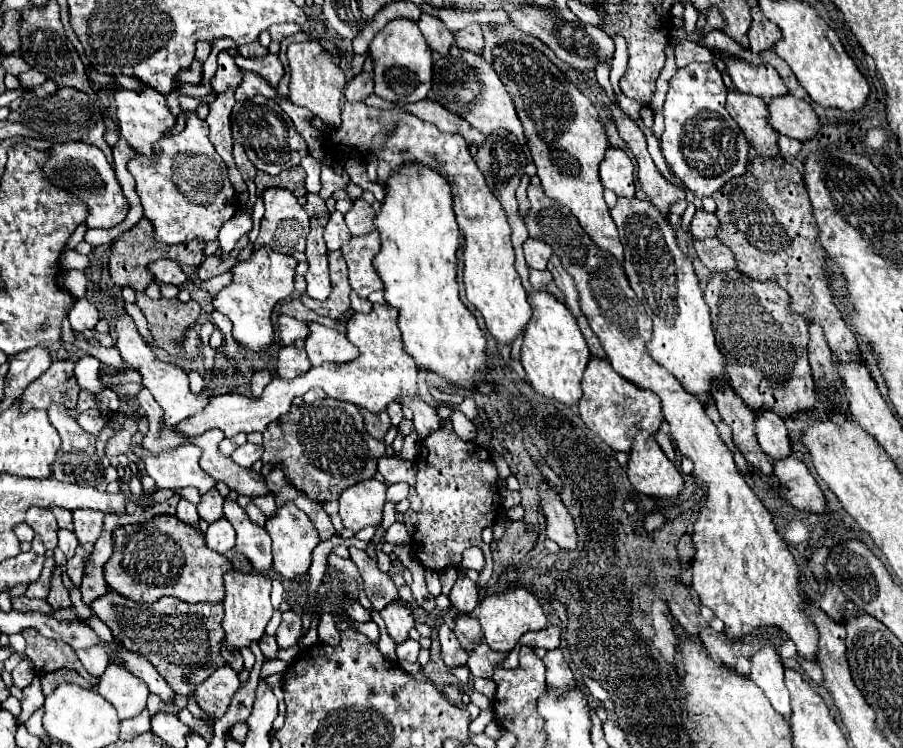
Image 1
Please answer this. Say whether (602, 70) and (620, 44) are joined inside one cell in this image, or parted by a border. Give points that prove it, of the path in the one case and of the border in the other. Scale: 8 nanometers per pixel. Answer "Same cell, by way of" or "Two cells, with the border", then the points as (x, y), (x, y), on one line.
Two cells, with the border (611, 61), (610, 83), (612, 84), (614, 94), (616, 94), (616, 96)

